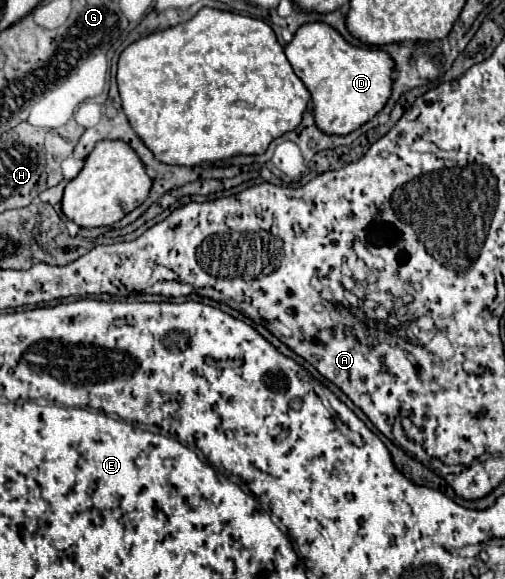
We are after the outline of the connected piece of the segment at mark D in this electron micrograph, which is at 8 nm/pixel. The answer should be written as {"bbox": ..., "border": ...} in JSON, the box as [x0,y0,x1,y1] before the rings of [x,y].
{"bbox":[285,22,391,136],"border":[[[323,22],[303,24],[285,46],[285,56],[305,84],[313,102],[313,118],[323,134],[345,136],[369,122],[391,96],[391,56],[383,50],[353,46]]]}

